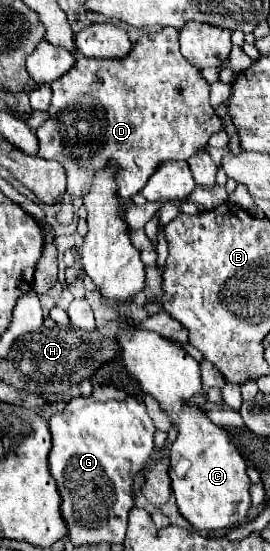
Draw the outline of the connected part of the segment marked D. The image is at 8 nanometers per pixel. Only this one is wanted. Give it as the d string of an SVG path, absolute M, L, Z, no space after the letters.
M164 27L158 33L144 33L134 43L132 51L122 59L88 59L78 55L76 65L64 77L52 81L50 87L50 119L36 129L40 145L38 157L54 159L66 169L68 193L76 197L88 191L92 173L108 159L116 159L120 165L120 173L116 177L120 185L120 197L134 197L146 185L160 161L186 161L198 149L206 147L212 133L224 129L222 119L208 101L210 83L200 75L200 69L190 65L180 53L178 31L174 27Z

